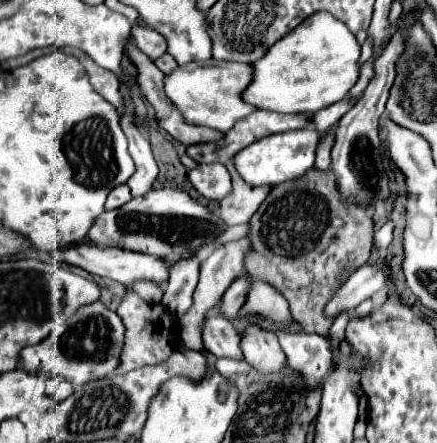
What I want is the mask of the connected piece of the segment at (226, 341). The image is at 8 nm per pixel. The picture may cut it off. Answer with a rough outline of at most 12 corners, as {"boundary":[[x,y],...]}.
{"boundary":[[202,329],[204,349],[242,357],[236,329]]}

